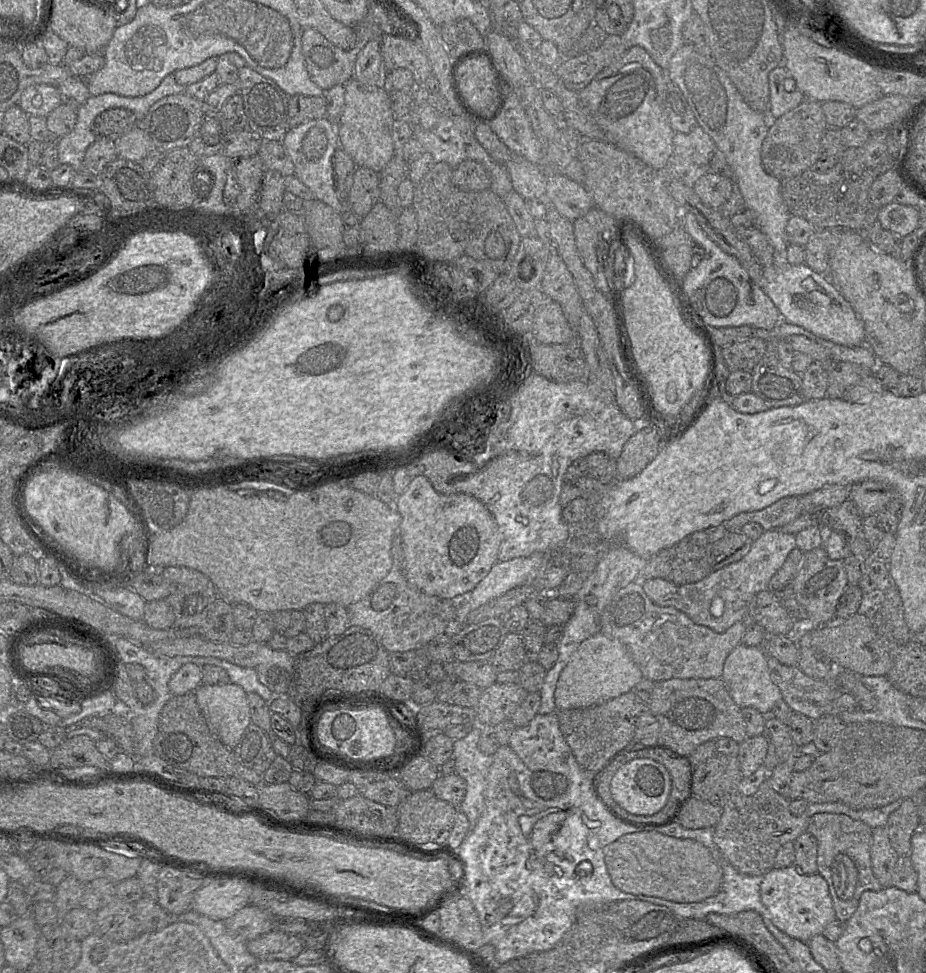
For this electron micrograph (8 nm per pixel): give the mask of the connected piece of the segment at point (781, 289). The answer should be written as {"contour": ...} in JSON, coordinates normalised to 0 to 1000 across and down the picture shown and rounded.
{"contour":[[[839,264],[834,273],[824,274],[823,298],[839,316],[844,329],[906,355],[927,357],[934,354],[933,333],[918,311],[897,289],[870,271],[853,272]]]}

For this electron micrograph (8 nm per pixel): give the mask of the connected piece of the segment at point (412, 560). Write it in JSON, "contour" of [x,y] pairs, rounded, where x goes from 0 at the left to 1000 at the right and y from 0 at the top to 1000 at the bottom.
{"contour":[[[449,489],[430,511],[428,524],[433,530],[430,550],[436,567],[435,591],[457,609],[487,616],[509,608],[538,577],[538,541],[525,520],[513,511],[500,507],[475,508],[459,489]]]}

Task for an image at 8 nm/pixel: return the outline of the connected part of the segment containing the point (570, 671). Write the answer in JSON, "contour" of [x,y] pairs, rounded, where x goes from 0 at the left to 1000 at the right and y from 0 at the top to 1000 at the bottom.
{"contour":[[[647,650],[625,663],[606,690],[598,713],[600,732],[652,723],[683,710],[693,697],[674,663]]]}

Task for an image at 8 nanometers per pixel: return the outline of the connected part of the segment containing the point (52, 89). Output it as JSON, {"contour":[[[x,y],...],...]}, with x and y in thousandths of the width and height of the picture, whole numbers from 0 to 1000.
{"contour":[[[43,86],[28,90],[22,101],[19,109],[30,119],[50,121],[68,105],[68,100],[62,88]]]}

